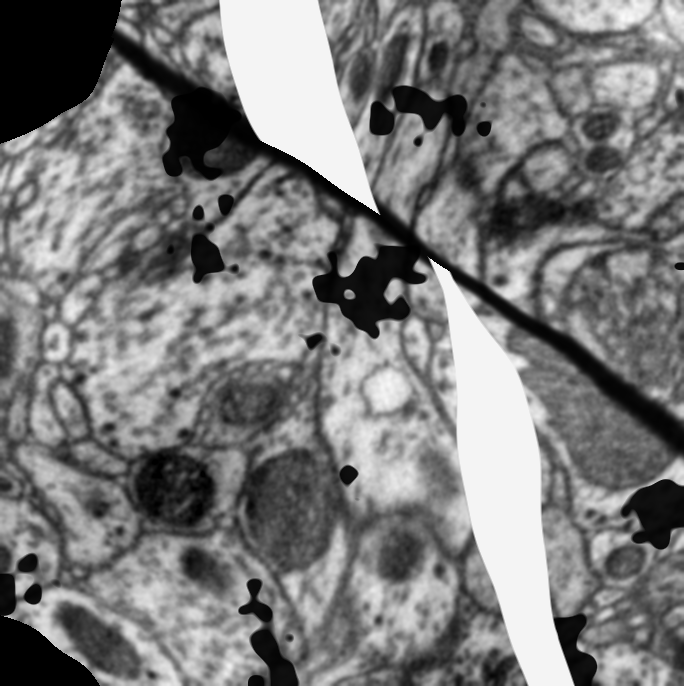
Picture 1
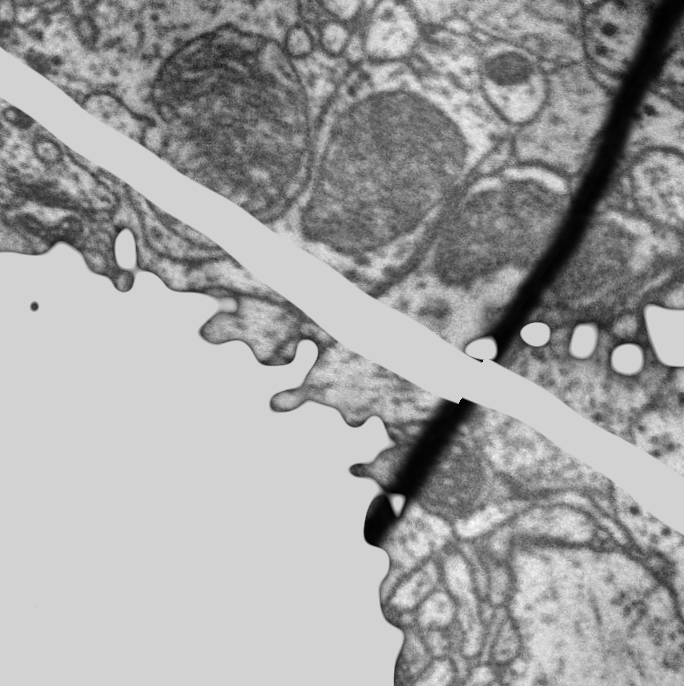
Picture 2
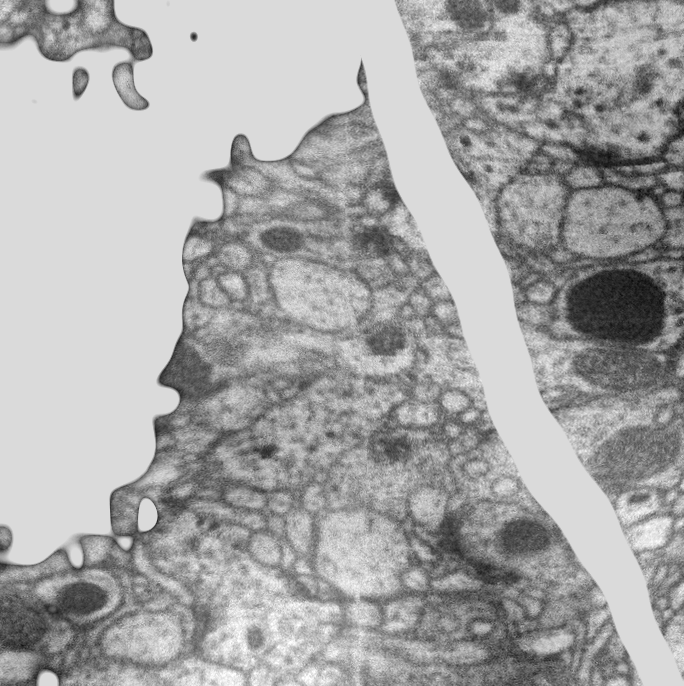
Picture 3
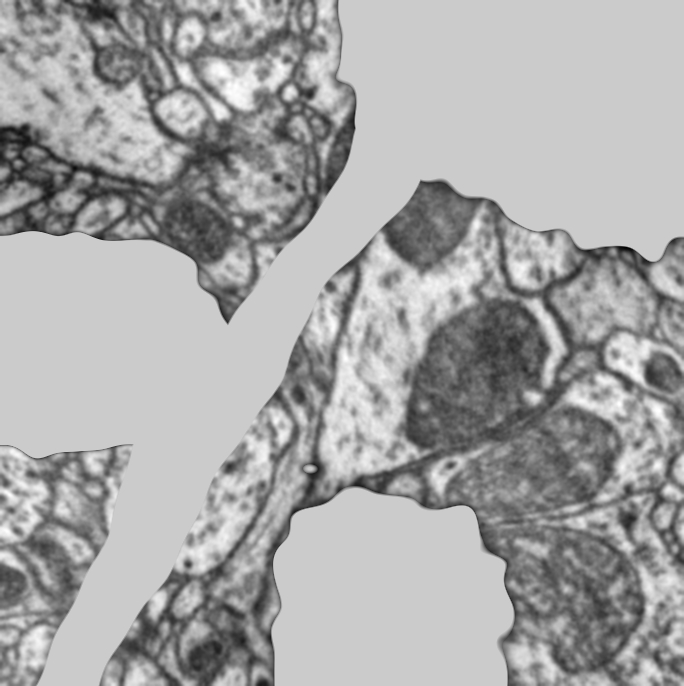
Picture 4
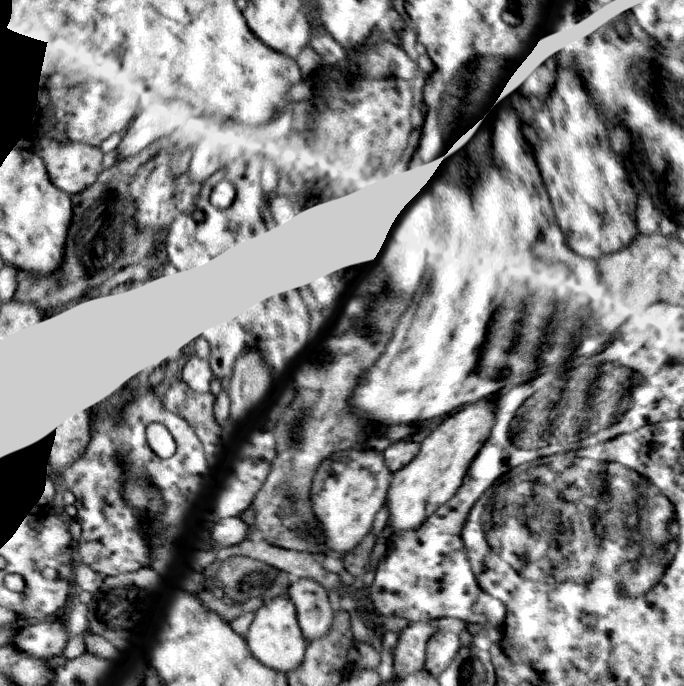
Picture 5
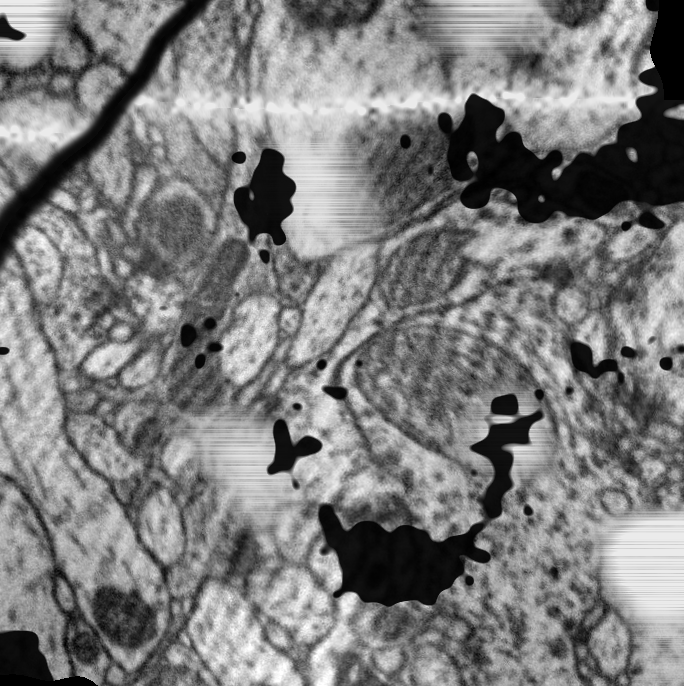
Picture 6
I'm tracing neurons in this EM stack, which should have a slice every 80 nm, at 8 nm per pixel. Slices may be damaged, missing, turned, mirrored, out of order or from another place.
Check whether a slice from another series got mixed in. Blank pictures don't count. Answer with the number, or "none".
3

